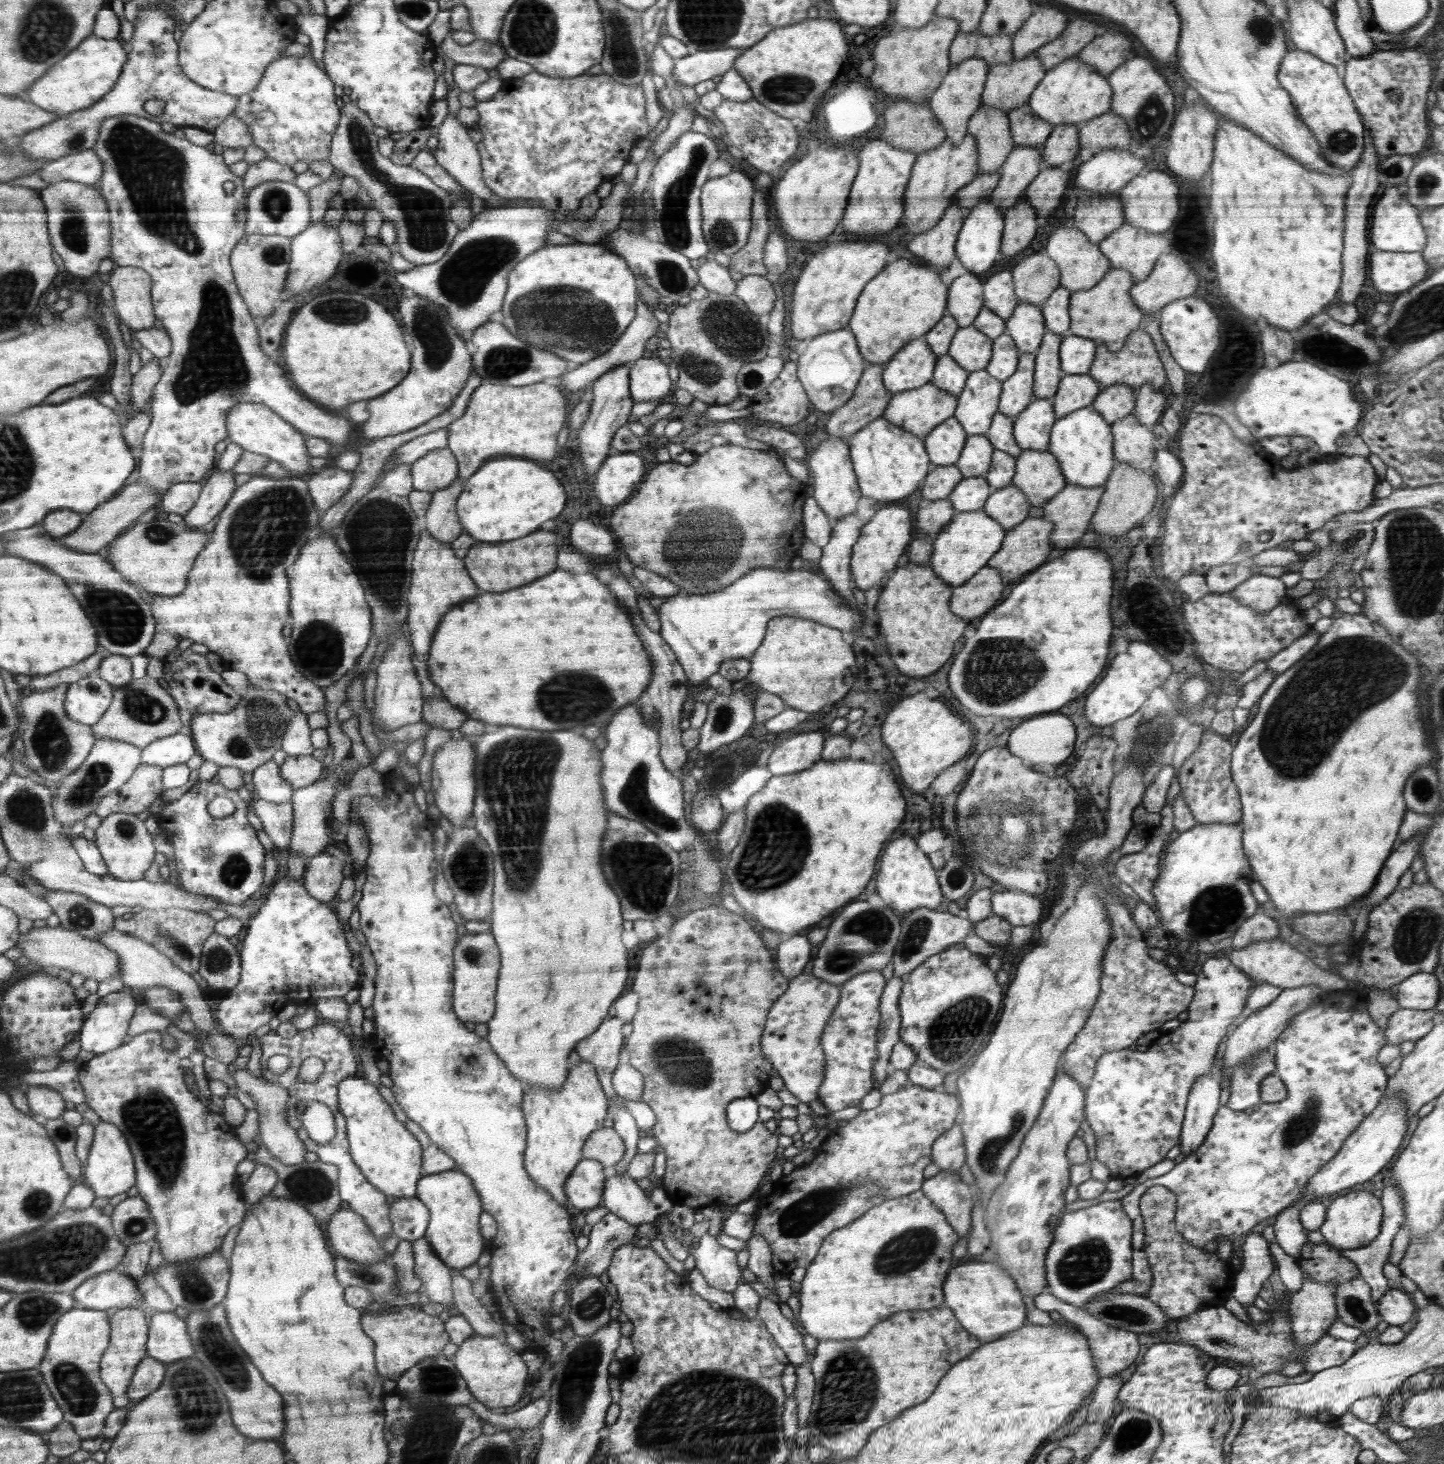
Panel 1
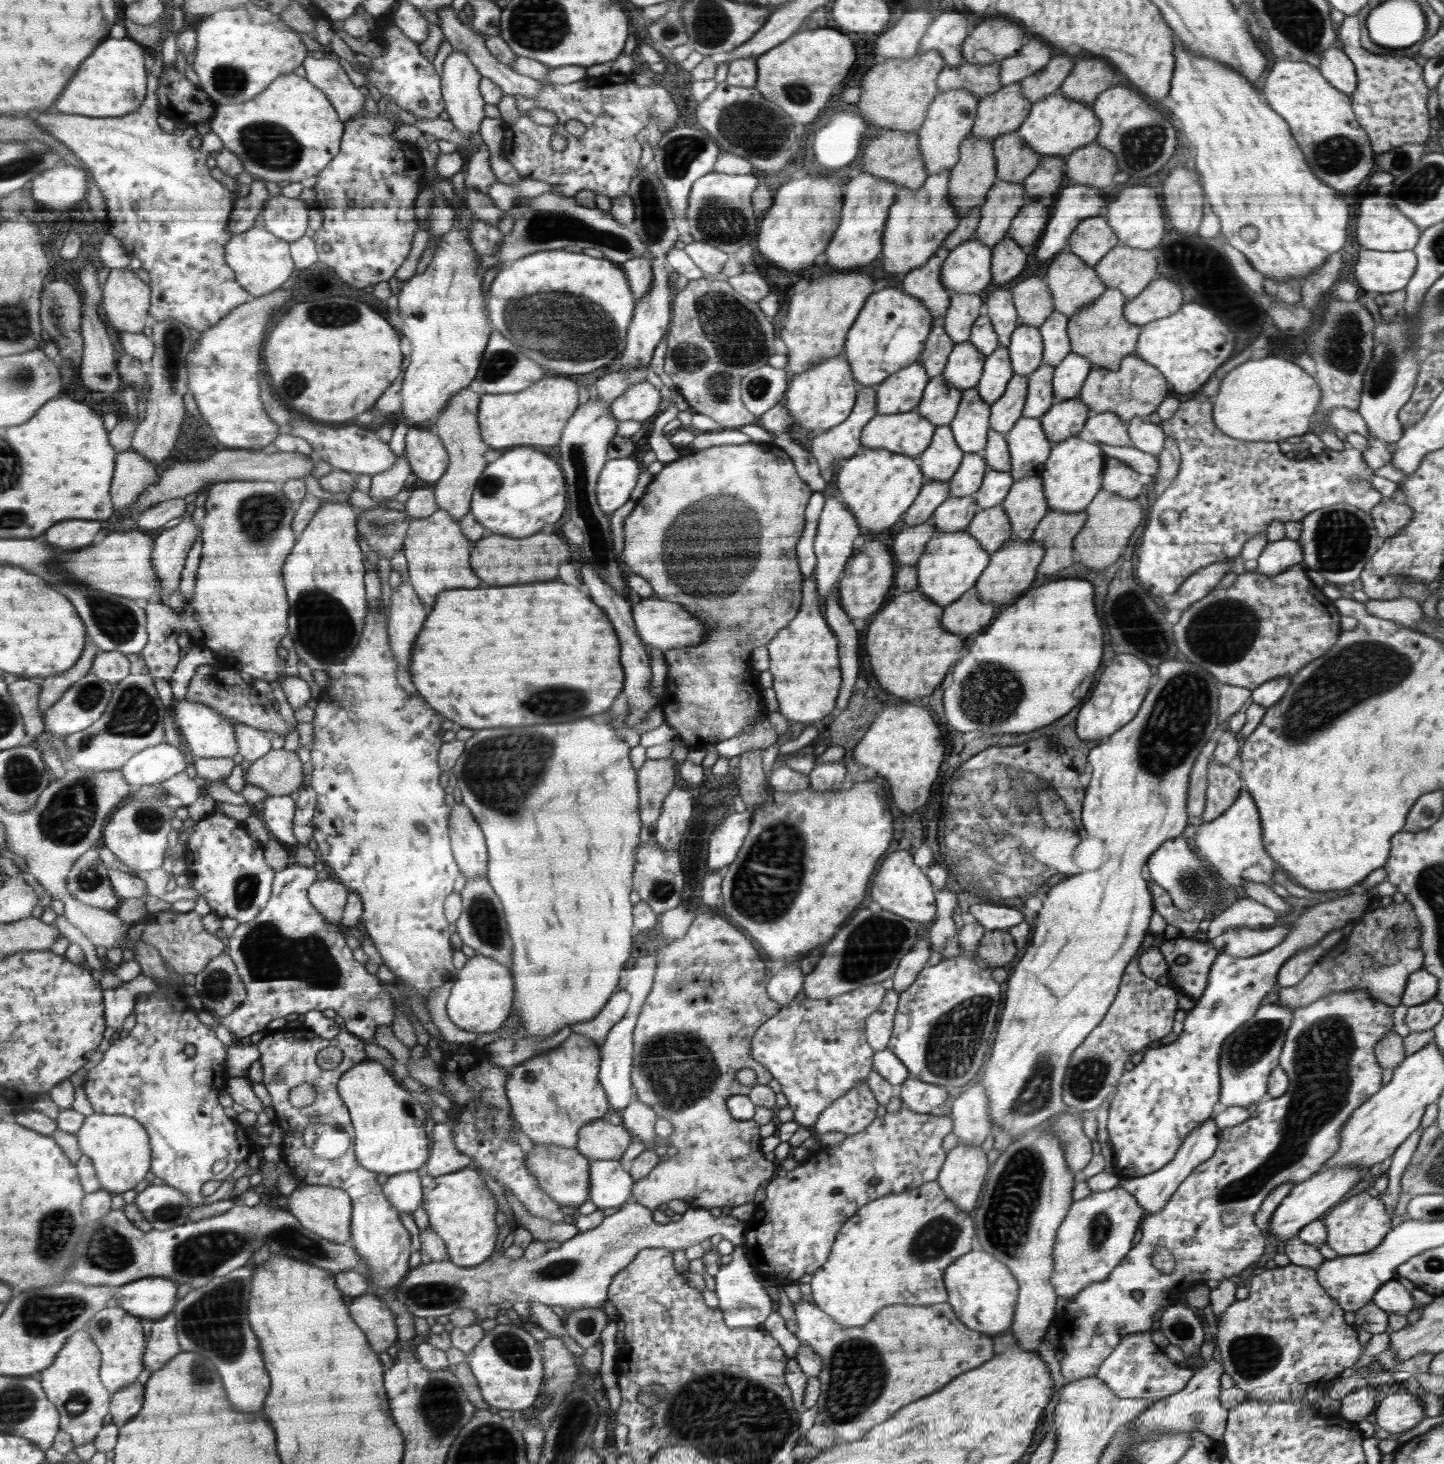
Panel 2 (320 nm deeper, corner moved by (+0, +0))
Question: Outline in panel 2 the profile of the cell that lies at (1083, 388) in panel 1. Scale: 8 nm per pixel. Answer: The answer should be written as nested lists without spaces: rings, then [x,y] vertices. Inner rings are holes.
[[[1079,397],[1056,402],[1040,418],[1048,439],[1055,445],[1071,436],[1084,434],[1092,410]]]

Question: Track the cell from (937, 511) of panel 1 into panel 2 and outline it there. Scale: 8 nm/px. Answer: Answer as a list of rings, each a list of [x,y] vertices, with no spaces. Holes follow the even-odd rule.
[[[931,521],[905,527],[896,535],[891,547],[897,557],[899,566],[915,566],[924,554],[926,543],[934,536],[937,530]]]

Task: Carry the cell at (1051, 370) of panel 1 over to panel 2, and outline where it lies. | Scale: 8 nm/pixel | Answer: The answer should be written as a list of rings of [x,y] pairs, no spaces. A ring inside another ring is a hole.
[[[1044,363],[1029,375],[1023,416],[1039,418],[1054,405],[1054,372],[1052,364]]]

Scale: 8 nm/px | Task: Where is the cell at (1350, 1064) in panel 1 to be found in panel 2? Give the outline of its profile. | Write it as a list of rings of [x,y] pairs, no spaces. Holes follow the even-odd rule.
[[[1367,990],[1361,991],[1342,991],[1329,994],[1328,996],[1315,1000],[1312,1004],[1306,1005],[1302,1008],[1293,1009],[1293,1019],[1286,1033],[1286,1039],[1282,1048],[1282,1052],[1279,1056],[1279,1067],[1284,1069],[1284,1072],[1288,1075],[1289,1085],[1287,1091],[1275,1099],[1257,1104],[1258,1116],[1242,1122],[1236,1126],[1230,1126],[1223,1128],[1219,1133],[1219,1141],[1214,1151],[1214,1154],[1204,1163],[1199,1164],[1181,1183],[1176,1189],[1176,1192],[1170,1197],[1170,1200],[1163,1206],[1160,1212],[1146,1213],[1146,1217],[1141,1221],[1142,1238],[1140,1242],[1136,1244],[1130,1252],[1126,1254],[1126,1257],[1122,1259],[1122,1262],[1118,1264],[1117,1268],[1101,1283],[1094,1283],[1089,1287],[1086,1287],[1075,1295],[1071,1302],[1065,1309],[1062,1318],[1062,1337],[1061,1337],[1061,1348],[1064,1356],[1061,1358],[1061,1372],[1062,1378],[1066,1383],[1073,1383],[1074,1380],[1085,1379],[1090,1376],[1097,1375],[1100,1370],[1100,1366],[1107,1356],[1116,1345],[1122,1340],[1123,1336],[1151,1331],[1151,1326],[1154,1324],[1153,1316],[1160,1310],[1160,1308],[1167,1308],[1175,1302],[1175,1300],[1183,1295],[1189,1289],[1193,1289],[1196,1285],[1205,1283],[1208,1280],[1216,1280],[1219,1283],[1222,1281],[1230,1280],[1236,1275],[1240,1275],[1247,1267],[1253,1262],[1257,1262],[1265,1252],[1266,1239],[1262,1231],[1258,1227],[1254,1226],[1253,1216],[1255,1212],[1260,1210],[1262,1201],[1282,1183],[1289,1183],[1290,1181],[1295,1184],[1301,1183],[1308,1179],[1313,1173],[1318,1172],[1321,1166],[1338,1150],[1341,1141],[1341,1128],[1345,1122],[1349,1119],[1349,1116],[1360,1106],[1365,1103],[1375,1092],[1378,1092],[1382,1088],[1382,1070],[1383,1068],[1376,1062],[1377,1058],[1375,1055],[1376,1044],[1382,1041],[1382,1037],[1386,1037],[1386,1033],[1389,1030],[1393,1030],[1394,1022],[1392,1021],[1392,1014],[1394,1014],[1394,1007],[1384,1004],[1380,1000],[1374,999]],[[1222,1212],[1236,1212],[1239,1214],[1238,1221],[1234,1225],[1224,1225],[1222,1223]],[[1166,1248],[1170,1255],[1174,1256],[1175,1268],[1173,1272],[1168,1275],[1161,1274],[1157,1269],[1153,1269],[1153,1264],[1150,1262],[1150,1255],[1152,1255],[1152,1249]]]

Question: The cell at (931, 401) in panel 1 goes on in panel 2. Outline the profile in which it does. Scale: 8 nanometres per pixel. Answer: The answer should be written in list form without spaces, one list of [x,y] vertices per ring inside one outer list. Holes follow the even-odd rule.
[[[917,408],[898,414],[877,414],[861,433],[861,446],[885,448],[916,459],[929,447],[936,430],[937,426]]]

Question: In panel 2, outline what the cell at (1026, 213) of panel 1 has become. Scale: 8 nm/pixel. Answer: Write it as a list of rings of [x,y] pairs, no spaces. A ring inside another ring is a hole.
[[[1008,234],[1000,243],[993,246],[993,282],[1002,286],[1016,278],[1026,266],[1024,250],[1012,236]]]

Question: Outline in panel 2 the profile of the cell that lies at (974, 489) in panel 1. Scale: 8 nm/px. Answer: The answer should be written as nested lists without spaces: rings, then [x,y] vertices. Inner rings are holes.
[[[974,494],[970,496],[949,496],[935,511],[930,520],[937,532],[958,532],[965,530],[974,515],[981,511]]]

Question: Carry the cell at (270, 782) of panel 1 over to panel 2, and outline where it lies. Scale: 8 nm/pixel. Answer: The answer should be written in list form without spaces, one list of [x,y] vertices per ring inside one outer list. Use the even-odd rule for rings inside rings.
[[[238,722],[234,723],[234,734],[237,742],[237,752],[251,764],[272,750],[271,742],[276,736],[275,733],[265,733]]]

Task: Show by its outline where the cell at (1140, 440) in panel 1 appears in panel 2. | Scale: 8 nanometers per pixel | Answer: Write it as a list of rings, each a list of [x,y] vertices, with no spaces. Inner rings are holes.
[[[1108,457],[1105,461],[1102,489],[1126,498],[1137,498],[1142,490],[1142,483],[1138,481],[1138,476],[1140,473],[1125,462]]]

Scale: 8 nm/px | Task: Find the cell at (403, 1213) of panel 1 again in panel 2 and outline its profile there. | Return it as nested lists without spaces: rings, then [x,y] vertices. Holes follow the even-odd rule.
[[[417,1171],[390,1175],[384,1179],[385,1195],[400,1211],[412,1213],[423,1203],[421,1176]]]

